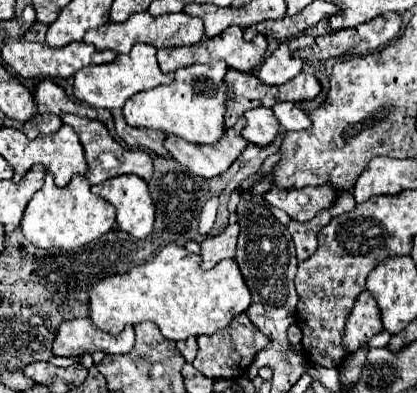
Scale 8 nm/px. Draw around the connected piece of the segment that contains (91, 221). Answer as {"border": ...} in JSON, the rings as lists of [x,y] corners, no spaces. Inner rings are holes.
{"border":[[[47,173],[43,187],[33,195],[29,201],[23,219],[21,219],[21,231],[35,247],[41,249],[77,249],[93,239],[101,237],[103,233],[111,231],[115,225],[115,209],[109,205],[109,201],[97,197],[91,193],[91,183],[87,177],[73,177],[73,181],[67,187],[57,187],[53,181],[53,175]]]}

